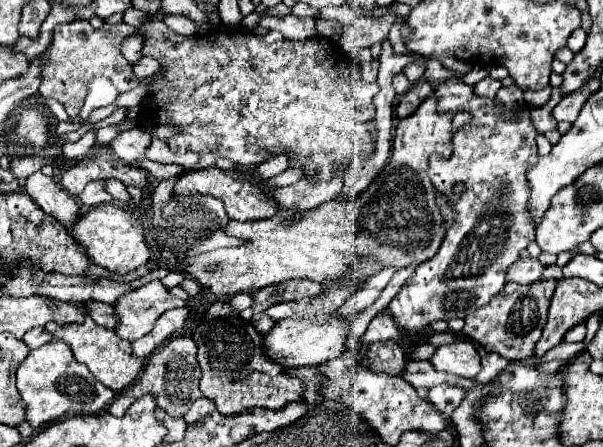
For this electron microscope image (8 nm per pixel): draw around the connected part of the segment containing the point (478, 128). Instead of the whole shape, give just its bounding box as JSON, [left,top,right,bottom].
[388,77,538,335]

